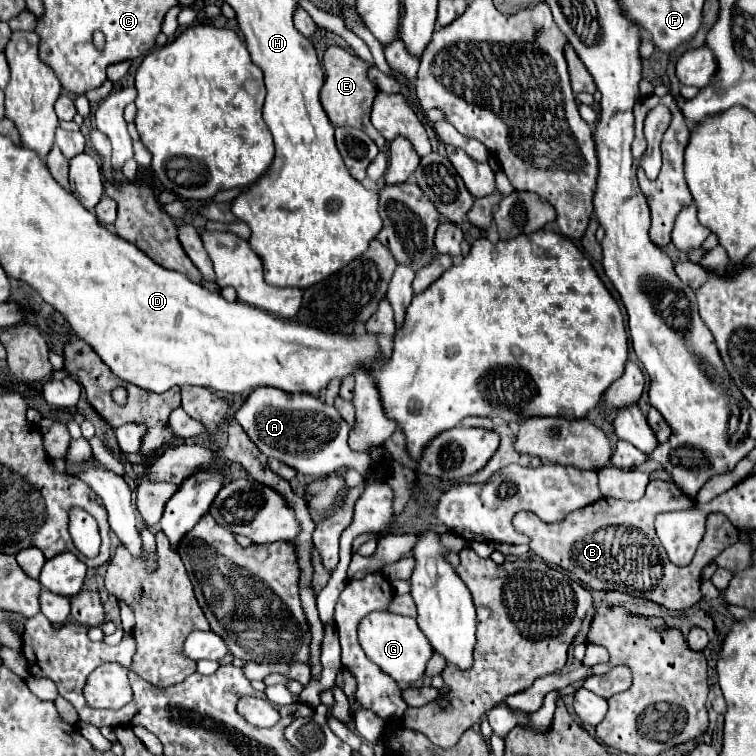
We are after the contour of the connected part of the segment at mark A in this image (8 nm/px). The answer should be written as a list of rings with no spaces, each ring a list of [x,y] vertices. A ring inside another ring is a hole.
[[[254,388],[244,404],[234,414],[238,424],[246,430],[250,440],[268,456],[290,464],[306,476],[322,478],[322,472],[330,472],[340,466],[358,470],[364,478],[370,476],[370,454],[356,454],[348,446],[350,426],[338,414],[334,406],[322,402],[322,398],[306,392],[282,392],[280,388]]]

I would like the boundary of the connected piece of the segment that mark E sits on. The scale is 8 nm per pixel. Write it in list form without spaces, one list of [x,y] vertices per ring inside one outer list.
[[[330,46],[326,50],[322,66],[324,66],[326,80],[324,80],[324,86],[320,90],[320,102],[322,102],[330,122],[334,126],[362,128],[376,142],[378,148],[384,148],[384,144],[386,144],[384,136],[370,124],[370,108],[372,108],[372,102],[378,94],[378,88],[368,78],[370,66],[364,60],[360,60],[356,54],[352,54],[350,50],[344,50],[338,46]]]

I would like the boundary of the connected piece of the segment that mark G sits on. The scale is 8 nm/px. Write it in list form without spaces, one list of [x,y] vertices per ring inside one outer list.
[[[370,612],[364,616],[358,624],[358,640],[364,650],[364,654],[378,664],[388,676],[392,676],[400,684],[412,684],[422,680],[426,662],[434,652],[430,652],[430,642],[422,636],[422,630],[418,628],[416,620],[390,614],[390,612]]]

